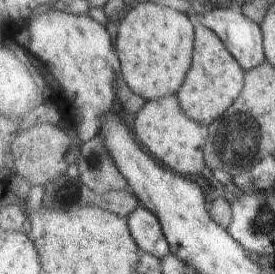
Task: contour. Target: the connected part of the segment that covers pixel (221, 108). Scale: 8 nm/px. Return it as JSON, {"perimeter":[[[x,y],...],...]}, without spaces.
{"perimeter":[[[197,23],[195,63],[186,84],[179,92],[185,111],[192,118],[208,125],[216,122],[243,95],[247,87],[247,71],[218,32],[205,24]]]}

